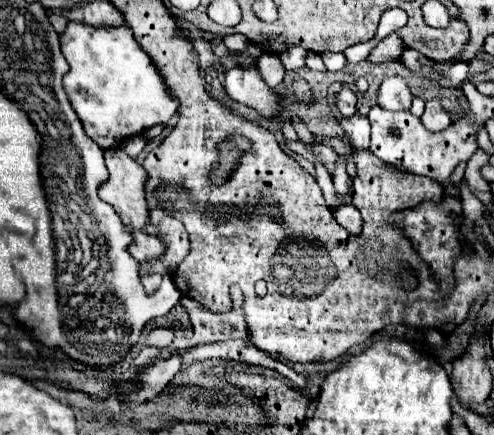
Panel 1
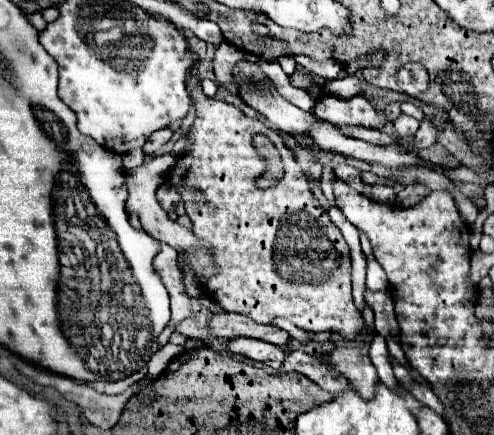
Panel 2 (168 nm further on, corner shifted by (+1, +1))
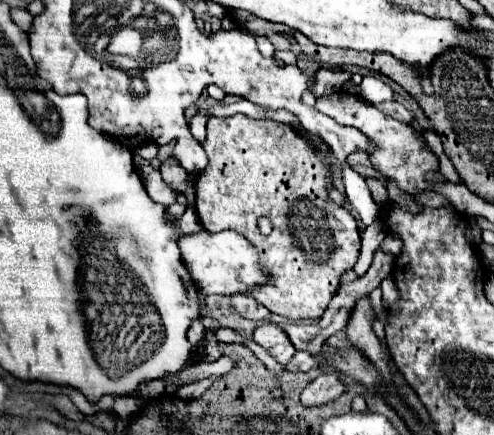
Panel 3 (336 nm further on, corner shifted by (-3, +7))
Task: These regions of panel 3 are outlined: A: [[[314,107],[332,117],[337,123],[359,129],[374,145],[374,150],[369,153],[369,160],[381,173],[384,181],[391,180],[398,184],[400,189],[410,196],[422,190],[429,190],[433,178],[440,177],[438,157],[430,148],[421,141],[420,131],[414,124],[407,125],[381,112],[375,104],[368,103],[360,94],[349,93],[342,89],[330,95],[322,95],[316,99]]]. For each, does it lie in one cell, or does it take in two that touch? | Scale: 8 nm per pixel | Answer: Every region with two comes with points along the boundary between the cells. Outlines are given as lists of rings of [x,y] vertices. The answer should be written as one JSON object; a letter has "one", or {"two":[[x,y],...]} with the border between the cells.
{"A":"one"}

